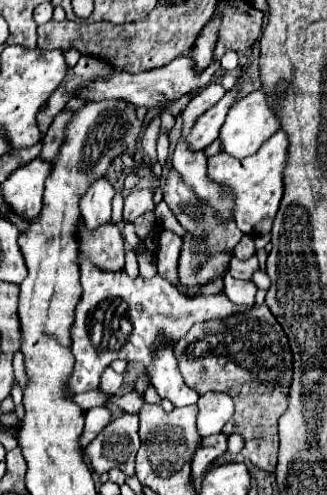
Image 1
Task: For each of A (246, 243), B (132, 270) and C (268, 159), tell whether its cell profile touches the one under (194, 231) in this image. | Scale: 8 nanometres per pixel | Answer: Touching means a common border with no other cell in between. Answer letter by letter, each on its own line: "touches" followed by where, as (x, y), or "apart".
A: touches (236, 244)
B: apart
C: touches (237, 227)

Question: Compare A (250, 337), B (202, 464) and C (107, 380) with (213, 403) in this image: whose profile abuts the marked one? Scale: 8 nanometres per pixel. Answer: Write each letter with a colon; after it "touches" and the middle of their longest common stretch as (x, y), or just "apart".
A: touches (230, 397)
B: touches (212, 434)
C: apart

